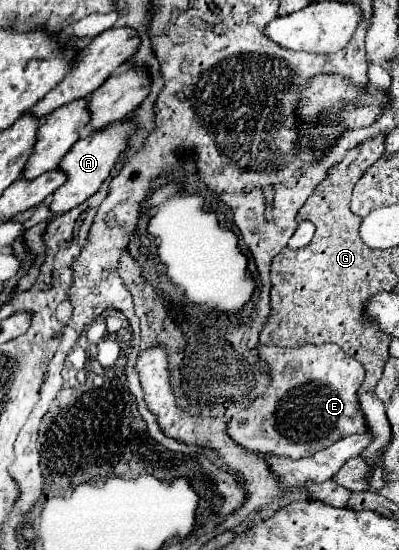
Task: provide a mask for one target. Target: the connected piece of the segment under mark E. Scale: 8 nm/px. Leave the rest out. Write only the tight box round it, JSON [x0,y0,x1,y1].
[229,344,365,458]

